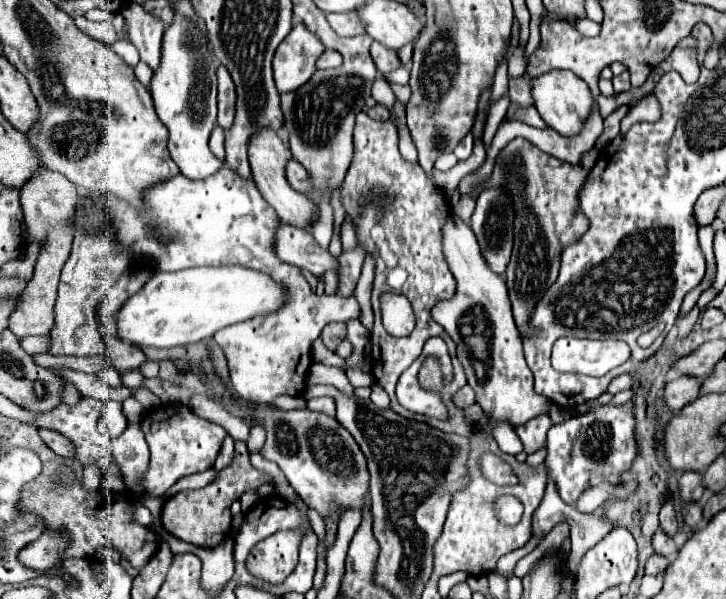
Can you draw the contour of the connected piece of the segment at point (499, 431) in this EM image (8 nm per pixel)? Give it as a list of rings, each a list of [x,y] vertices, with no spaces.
[[[500,422],[500,424],[494,428],[494,436],[496,436],[498,446],[500,446],[504,452],[508,452],[508,454],[512,454],[512,456],[516,456],[518,452],[522,452],[522,442],[520,442],[518,434],[510,428],[510,424]]]

